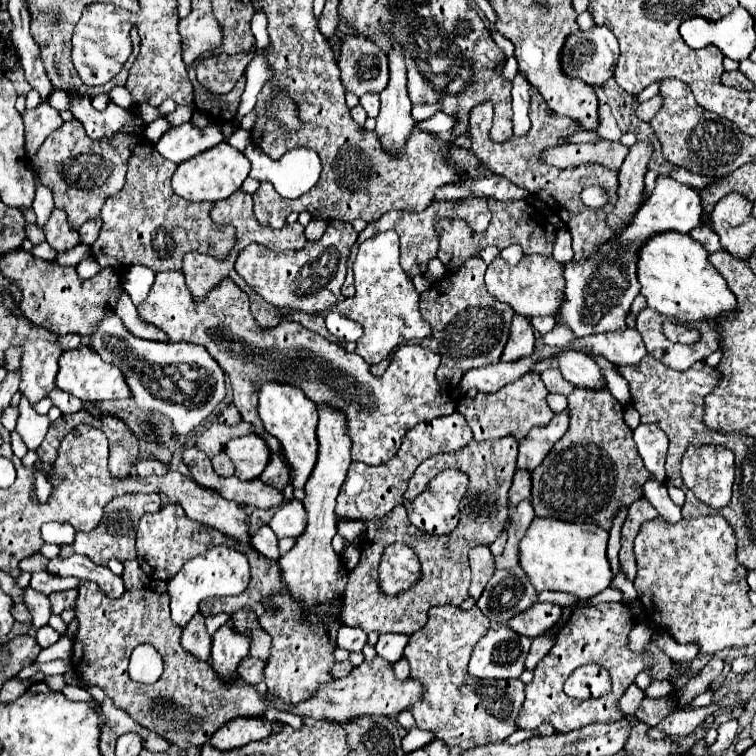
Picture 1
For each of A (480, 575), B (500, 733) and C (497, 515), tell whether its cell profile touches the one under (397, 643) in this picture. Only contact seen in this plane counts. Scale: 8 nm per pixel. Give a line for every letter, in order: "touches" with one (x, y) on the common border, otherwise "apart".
A: apart
B: touches (405, 646)
C: touches (395, 632)

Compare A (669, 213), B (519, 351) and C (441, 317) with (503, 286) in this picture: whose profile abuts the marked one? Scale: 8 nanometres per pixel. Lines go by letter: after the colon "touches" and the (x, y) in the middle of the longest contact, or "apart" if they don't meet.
A: touches (561, 290)
B: touches (522, 314)
C: touches (493, 295)

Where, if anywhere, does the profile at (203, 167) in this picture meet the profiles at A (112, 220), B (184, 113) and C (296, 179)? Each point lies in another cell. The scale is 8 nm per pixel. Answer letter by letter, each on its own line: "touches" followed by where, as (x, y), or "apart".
A: touches (173, 188)
B: apart
C: touches (249, 162)

